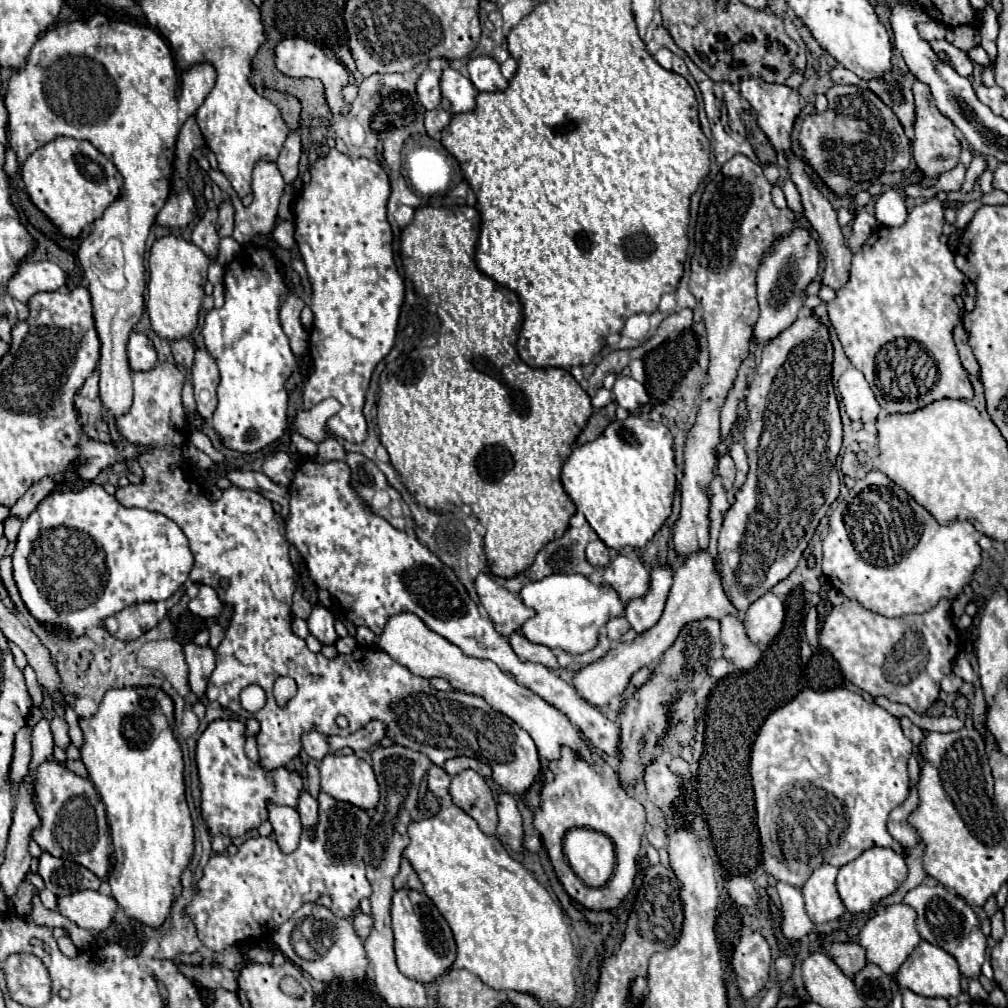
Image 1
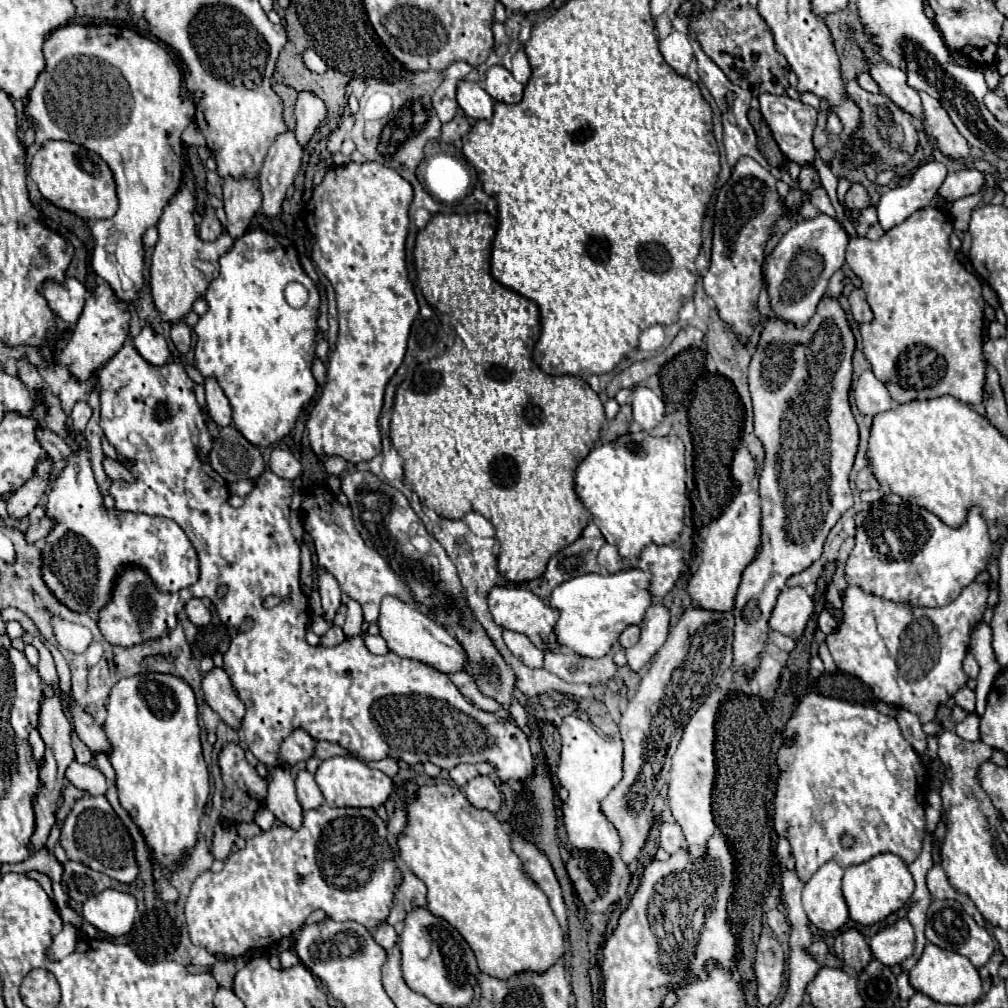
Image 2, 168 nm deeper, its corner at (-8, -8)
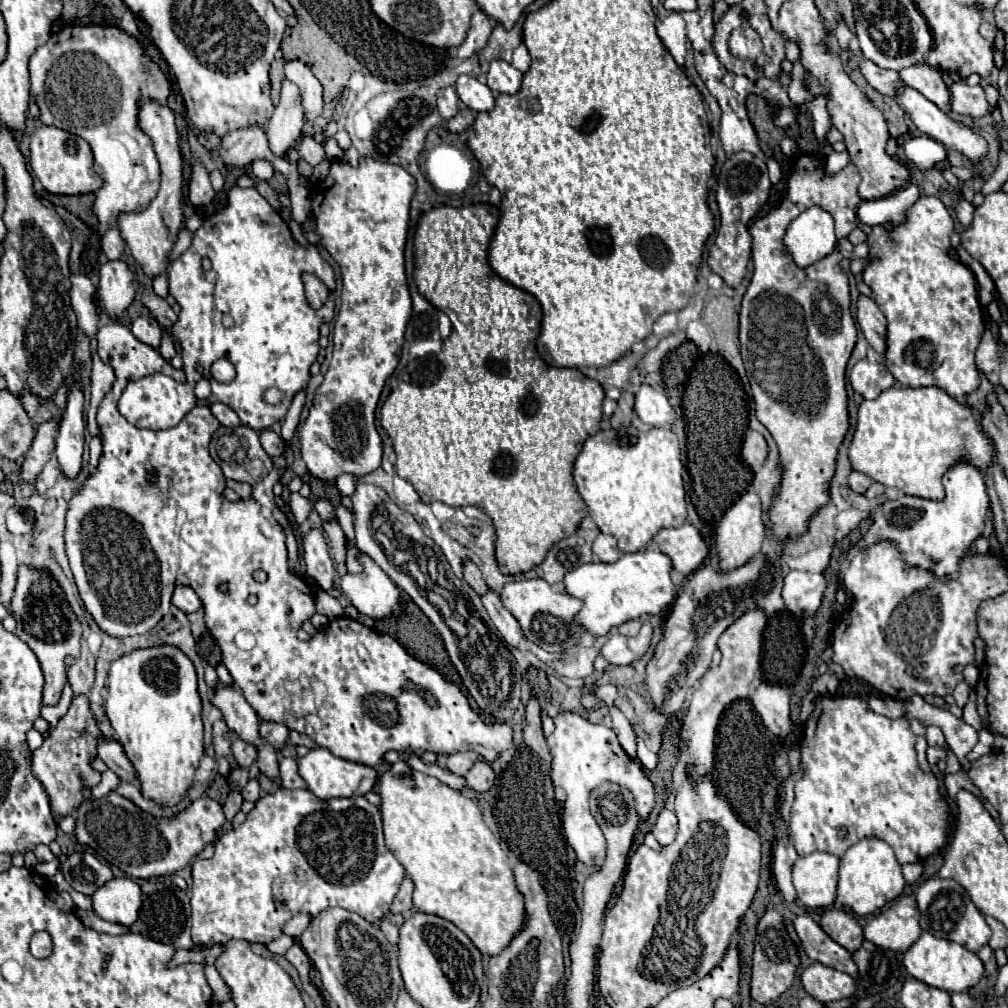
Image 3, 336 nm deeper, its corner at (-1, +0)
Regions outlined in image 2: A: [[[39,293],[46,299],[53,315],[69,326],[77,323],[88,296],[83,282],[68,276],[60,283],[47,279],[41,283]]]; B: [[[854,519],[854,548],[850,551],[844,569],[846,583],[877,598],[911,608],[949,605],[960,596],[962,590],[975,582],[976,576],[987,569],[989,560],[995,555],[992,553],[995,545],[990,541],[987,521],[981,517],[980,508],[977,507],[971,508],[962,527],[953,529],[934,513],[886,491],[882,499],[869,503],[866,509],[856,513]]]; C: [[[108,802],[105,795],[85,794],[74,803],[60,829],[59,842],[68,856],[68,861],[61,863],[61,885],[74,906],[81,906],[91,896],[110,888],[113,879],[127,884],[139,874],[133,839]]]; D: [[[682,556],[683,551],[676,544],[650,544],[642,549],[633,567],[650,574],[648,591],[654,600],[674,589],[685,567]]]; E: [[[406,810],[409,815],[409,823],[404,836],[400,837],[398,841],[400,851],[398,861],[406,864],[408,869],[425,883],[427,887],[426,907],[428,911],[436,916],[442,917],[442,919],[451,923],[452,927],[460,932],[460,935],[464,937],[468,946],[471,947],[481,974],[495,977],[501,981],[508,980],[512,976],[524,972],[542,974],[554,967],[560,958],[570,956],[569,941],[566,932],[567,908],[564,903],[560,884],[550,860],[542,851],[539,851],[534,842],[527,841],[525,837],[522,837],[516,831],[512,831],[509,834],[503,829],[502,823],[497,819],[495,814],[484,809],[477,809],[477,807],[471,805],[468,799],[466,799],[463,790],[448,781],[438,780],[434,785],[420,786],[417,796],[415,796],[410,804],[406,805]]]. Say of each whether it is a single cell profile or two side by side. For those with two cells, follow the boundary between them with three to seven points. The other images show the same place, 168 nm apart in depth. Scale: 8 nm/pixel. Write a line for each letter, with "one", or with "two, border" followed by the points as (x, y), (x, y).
A: one
B: one
C: two, border (68, 860), (81, 862), (94, 870), (103, 872), (110, 880)
D: one
E: two, border (510, 834), (511, 850), (522, 863), (525, 872), (547, 896), (551, 911), (565, 931)

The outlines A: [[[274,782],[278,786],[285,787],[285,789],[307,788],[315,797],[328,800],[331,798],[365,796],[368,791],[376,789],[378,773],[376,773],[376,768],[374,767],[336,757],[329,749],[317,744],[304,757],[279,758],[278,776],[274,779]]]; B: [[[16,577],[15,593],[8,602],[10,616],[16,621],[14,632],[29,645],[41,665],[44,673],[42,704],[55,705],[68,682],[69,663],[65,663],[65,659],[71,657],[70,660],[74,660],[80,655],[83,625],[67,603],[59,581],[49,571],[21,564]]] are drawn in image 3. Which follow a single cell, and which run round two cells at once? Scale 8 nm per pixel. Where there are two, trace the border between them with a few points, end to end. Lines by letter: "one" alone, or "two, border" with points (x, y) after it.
A: two, border (296, 758), (298, 774), (306, 787)
B: one

